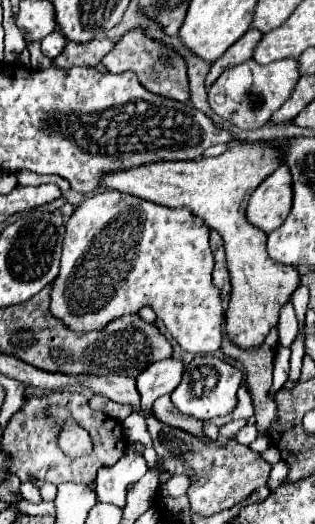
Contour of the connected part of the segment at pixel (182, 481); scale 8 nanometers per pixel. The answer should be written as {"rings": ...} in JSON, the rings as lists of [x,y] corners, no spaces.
{"rings":[[[172,476],[164,486],[160,486],[158,496],[160,496],[160,494],[164,494],[164,496],[170,494],[172,498],[176,498],[176,496],[186,494],[190,486],[192,486],[192,480],[190,480],[188,476]]]}

